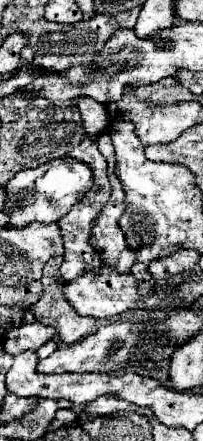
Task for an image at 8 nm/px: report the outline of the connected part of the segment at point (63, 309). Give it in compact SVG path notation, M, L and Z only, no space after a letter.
M61 257L51 259L43 269L43 295L33 305L33 315L43 325L51 325L57 329L63 343L71 345L79 339L87 337L97 329L97 319L81 317L75 313L73 305L63 293L63 283L57 281L57 271L61 265Z

